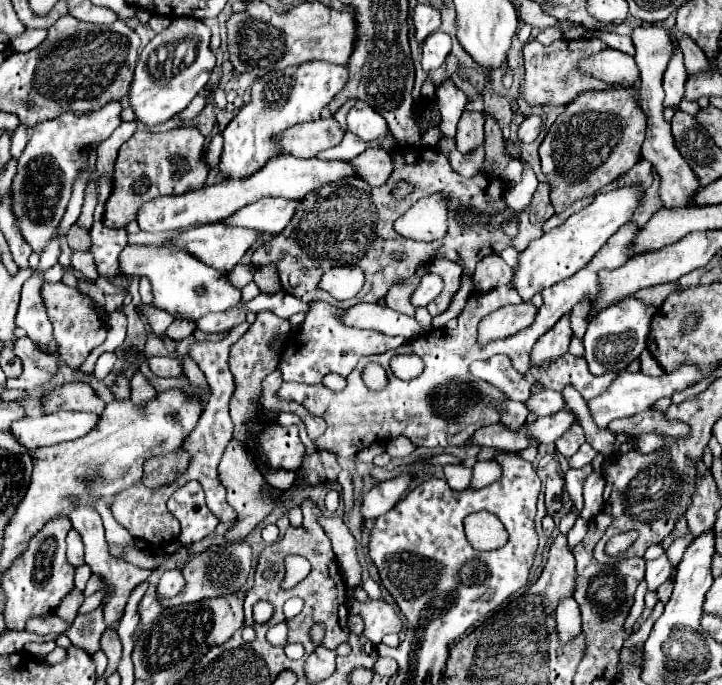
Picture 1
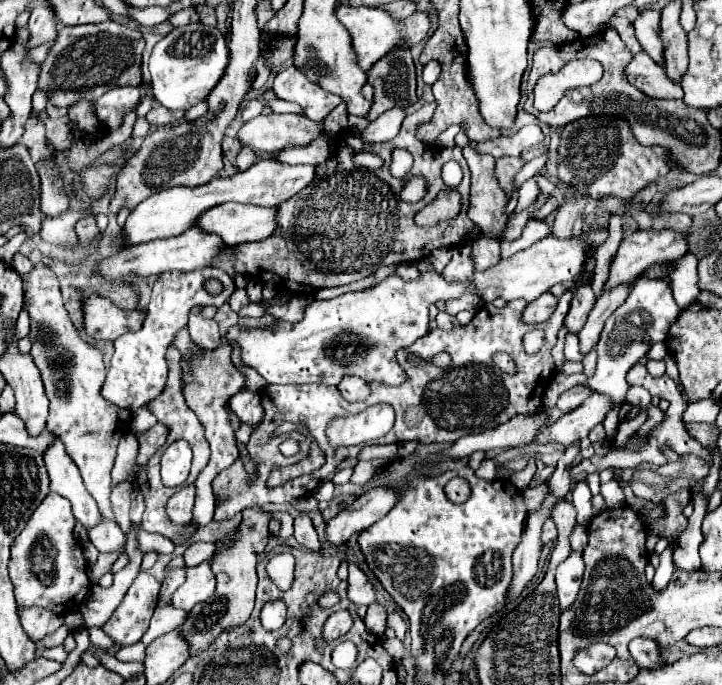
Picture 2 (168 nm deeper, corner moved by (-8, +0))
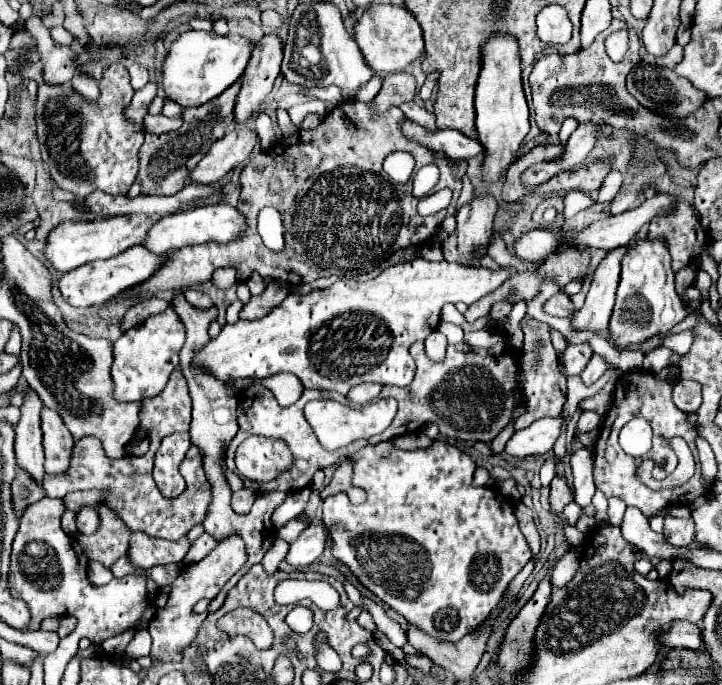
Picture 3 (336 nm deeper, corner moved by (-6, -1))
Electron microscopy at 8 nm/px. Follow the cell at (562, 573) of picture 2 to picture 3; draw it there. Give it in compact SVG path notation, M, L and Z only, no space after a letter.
M568 550L568 552L566 552L566 554L556 562L550 582L552 582L554 586L562 588L562 586L568 582L568 578L572 578L572 576L574 576L574 572L576 572L578 564L580 564L580 554L576 554L576 552Z

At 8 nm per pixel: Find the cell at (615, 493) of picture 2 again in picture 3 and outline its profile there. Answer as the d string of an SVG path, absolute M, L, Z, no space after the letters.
M610 498L608 500L608 514L610 514L610 524L612 526L622 526L622 518L624 518L624 510L626 510L626 504L622 498Z

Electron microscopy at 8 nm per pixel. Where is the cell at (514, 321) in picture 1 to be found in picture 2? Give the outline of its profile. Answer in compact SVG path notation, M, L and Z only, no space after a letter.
M544 293L526 305L526 309L522 313L522 321L524 323L542 323L554 313L556 305L558 305L558 299L552 293Z

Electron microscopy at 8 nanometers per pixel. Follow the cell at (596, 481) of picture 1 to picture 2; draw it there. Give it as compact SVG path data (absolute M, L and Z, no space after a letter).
M640 277L634 287L630 289L630 295L628 299L610 315L610 319L606 321L606 327L600 335L600 341L596 345L596 351L598 351L598 365L596 365L596 373L592 377L585 376L584 373L577 373L573 375L566 375L564 373L558 373L550 379L548 387L544 393L542 402L544 407L553 407L556 405L559 396L566 390L572 388L577 384L583 384L598 391L598 393L604 393L608 395L612 401L616 401L616 409L610 411L606 415L602 425L606 431L606 441L612 445L614 439L616 439L616 433L618 433L618 426L620 424L618 418L618 409L622 405L622 401L626 401L626 391L628 391L628 383L626 383L626 373L630 371L630 367L634 367L646 353L648 349L658 343L658 341L664 341L666 339L666 333L670 329L670 323L676 321L680 313L680 307L676 305L674 297L672 297L672 291L668 287L666 281L660 281L660 279L646 279L646 277Z

